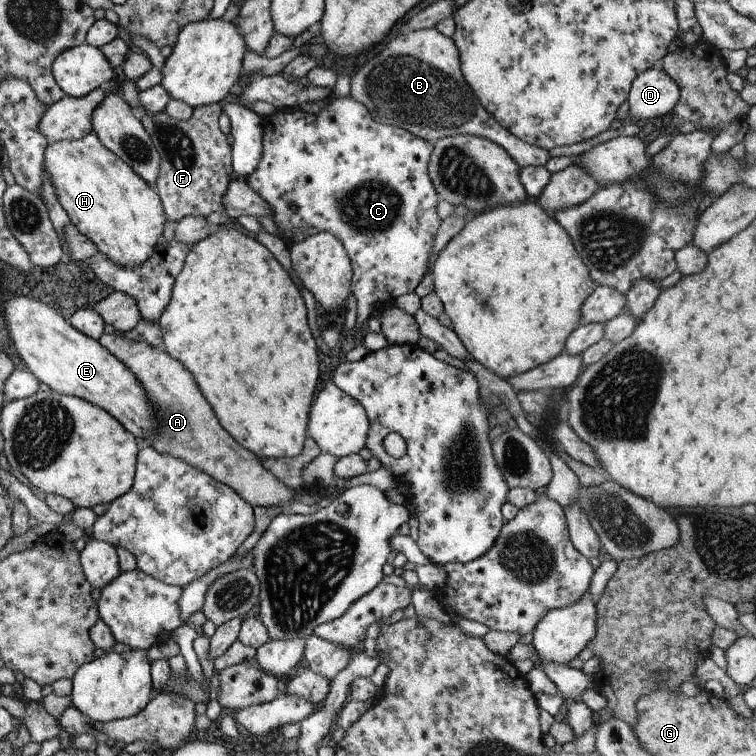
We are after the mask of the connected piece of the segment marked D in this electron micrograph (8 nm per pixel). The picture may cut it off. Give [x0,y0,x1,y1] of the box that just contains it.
[628,65,679,121]

